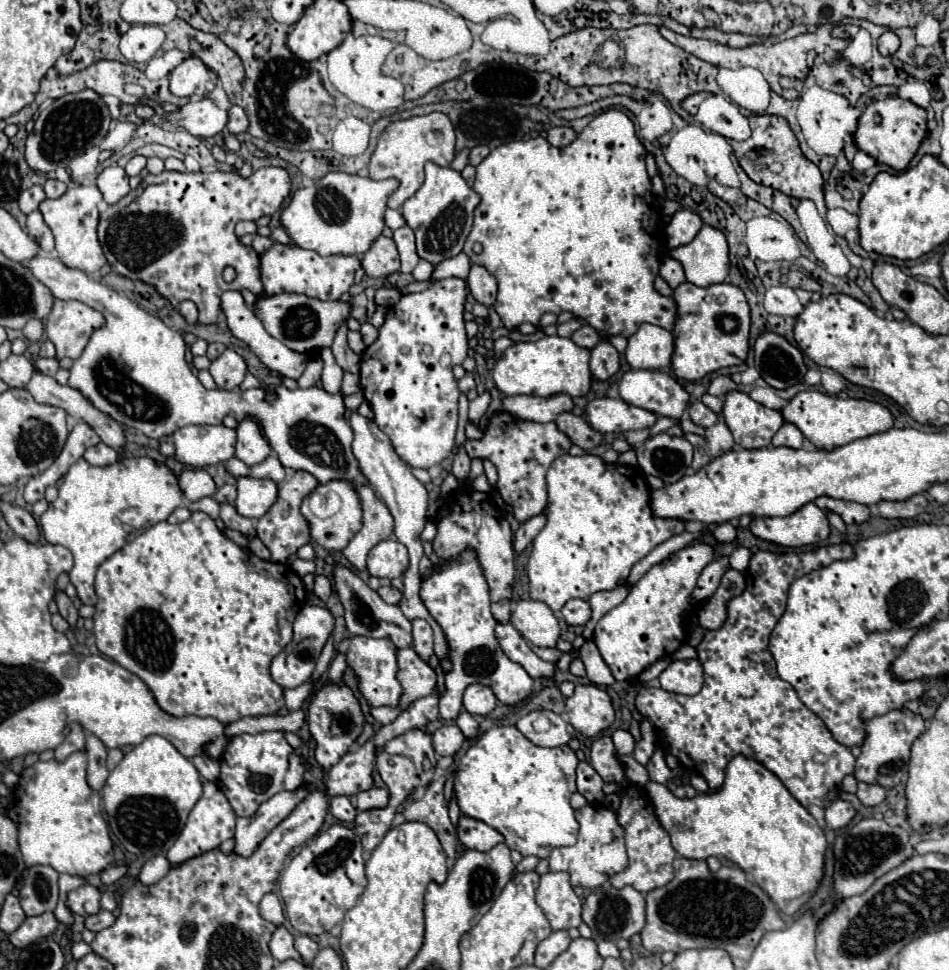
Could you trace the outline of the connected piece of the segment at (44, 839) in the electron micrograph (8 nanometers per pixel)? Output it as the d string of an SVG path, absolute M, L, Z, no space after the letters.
M74 752L64 762L48 760L36 762L20 774L18 790L24 794L16 794L16 814L18 814L18 844L24 856L26 866L46 864L52 866L56 872L64 872L70 876L86 878L90 874L98 874L108 868L114 860L112 840L108 836L108 826L102 816L102 796L94 792L86 782L86 754Z

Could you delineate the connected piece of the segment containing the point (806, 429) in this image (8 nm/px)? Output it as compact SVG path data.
M806 390L796 394L788 406L782 408L784 420L792 422L800 428L800 432L816 446L816 448L838 448L848 442L854 442L858 438L866 438L872 434L880 434L884 430L890 430L894 424L894 418L888 408L876 402L868 400L854 400L854 398L836 398L830 394L822 394L816 390Z

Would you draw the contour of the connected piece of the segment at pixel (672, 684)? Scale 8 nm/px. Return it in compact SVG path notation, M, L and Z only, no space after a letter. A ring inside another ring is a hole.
M674 660L660 676L660 688L676 694L698 694L702 688L702 664L698 660Z

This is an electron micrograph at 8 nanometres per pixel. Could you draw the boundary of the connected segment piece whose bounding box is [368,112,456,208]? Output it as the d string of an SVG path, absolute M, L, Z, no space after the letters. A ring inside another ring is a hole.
M432 112L426 116L414 116L408 120L398 120L388 124L384 132L378 136L376 150L370 156L368 164L368 176L372 180L396 178L400 182L400 188L388 198L388 208L400 208L410 196L416 194L416 190L424 182L426 162L434 162L438 166L450 166L456 154L454 144L456 144L456 134L452 122L442 112Z

